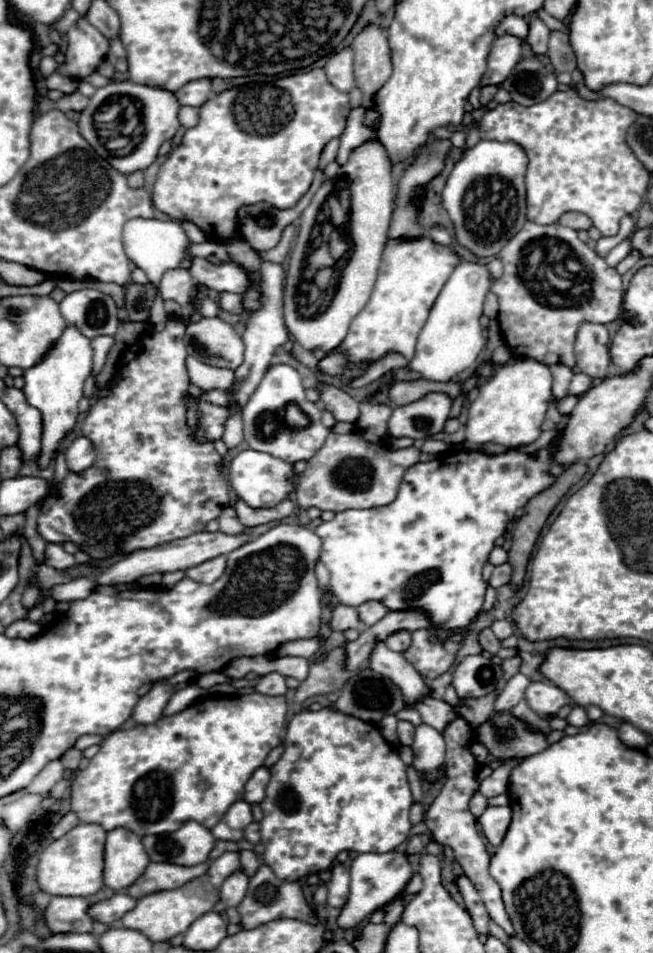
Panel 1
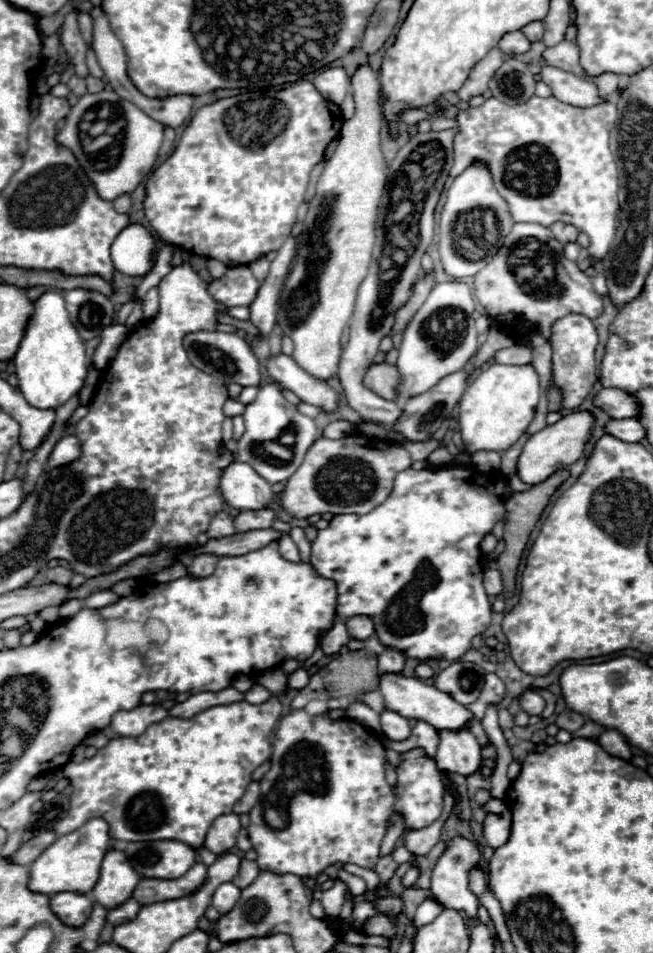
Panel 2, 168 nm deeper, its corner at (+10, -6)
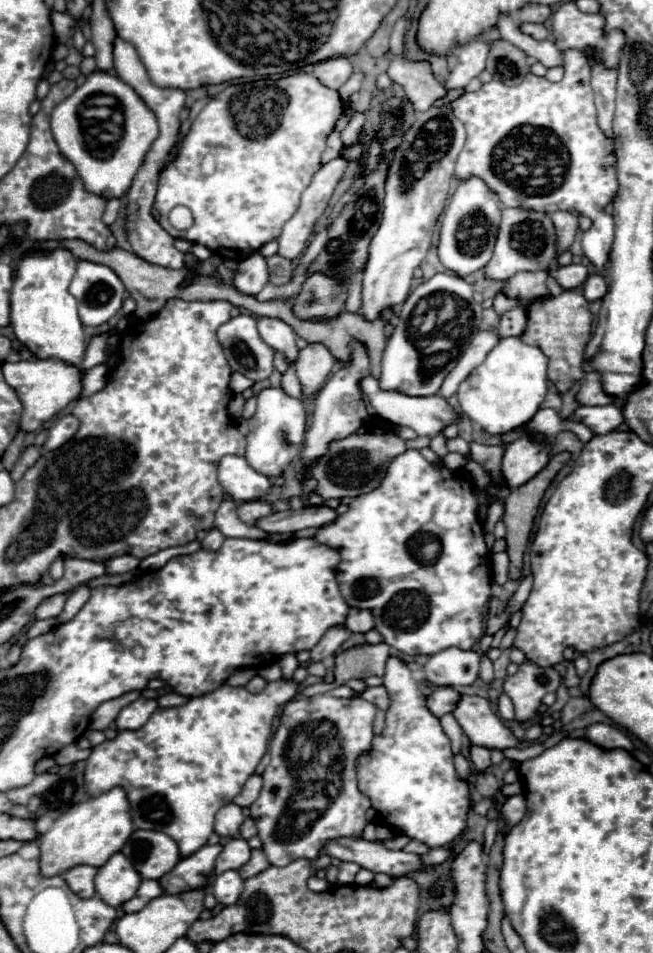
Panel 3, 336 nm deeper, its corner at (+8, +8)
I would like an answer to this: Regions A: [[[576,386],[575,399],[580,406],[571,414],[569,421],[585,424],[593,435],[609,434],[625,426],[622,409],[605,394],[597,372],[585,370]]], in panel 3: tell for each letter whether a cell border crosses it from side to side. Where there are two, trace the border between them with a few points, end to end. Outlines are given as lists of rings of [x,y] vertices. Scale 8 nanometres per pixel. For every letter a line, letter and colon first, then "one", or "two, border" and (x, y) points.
A: two, border (612, 403), (596, 405), (580, 405)

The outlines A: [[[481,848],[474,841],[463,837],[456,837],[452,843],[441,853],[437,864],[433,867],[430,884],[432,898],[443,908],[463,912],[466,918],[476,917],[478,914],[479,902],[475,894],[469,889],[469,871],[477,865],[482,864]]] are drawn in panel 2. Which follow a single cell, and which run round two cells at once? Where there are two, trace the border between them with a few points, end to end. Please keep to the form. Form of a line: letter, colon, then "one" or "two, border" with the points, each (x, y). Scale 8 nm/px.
A: one

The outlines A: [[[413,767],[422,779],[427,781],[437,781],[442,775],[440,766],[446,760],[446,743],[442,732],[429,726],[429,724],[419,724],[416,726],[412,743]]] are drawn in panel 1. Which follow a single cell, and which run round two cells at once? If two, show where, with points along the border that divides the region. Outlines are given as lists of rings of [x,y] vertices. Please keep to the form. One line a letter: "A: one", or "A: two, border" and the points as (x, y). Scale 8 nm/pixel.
A: one

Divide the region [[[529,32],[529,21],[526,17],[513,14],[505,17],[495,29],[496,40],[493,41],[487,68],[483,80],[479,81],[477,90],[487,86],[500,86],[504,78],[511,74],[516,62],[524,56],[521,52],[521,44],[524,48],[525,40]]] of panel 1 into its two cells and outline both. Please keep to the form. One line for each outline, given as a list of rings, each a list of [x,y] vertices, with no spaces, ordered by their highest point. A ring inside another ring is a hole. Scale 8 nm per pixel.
[[[513,14],[505,17],[495,29],[495,37],[516,36],[526,40],[529,32],[529,21],[526,17],[519,17]]]
[[[516,36],[496,37],[493,41],[489,57],[487,57],[487,68],[483,80],[479,81],[477,90],[487,86],[500,86],[504,78],[511,74],[516,62],[524,56],[521,52],[521,44],[524,48],[525,40]]]

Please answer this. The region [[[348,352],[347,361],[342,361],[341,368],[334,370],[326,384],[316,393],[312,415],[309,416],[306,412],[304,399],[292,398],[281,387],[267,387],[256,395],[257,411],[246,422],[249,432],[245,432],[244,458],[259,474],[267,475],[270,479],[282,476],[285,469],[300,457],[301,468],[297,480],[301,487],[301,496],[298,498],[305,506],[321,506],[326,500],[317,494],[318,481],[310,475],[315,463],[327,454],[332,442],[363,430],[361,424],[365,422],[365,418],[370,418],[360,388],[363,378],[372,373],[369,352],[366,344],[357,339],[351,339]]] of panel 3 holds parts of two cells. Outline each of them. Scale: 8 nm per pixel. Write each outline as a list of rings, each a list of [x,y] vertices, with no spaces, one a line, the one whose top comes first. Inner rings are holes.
[[[351,339],[348,347],[348,359],[342,361],[341,368],[334,370],[329,379],[318,393],[314,401],[312,415],[309,416],[307,431],[305,431],[304,445],[300,451],[301,468],[299,468],[299,484],[301,487],[301,502],[305,506],[321,506],[325,502],[325,498],[317,494],[318,481],[313,475],[310,475],[315,463],[327,454],[328,447],[336,439],[345,439],[351,434],[363,430],[361,424],[365,422],[365,418],[369,420],[366,405],[363,403],[362,391],[360,383],[363,378],[371,375],[372,365],[370,364],[369,352],[364,342],[357,339]]]
[[[283,388],[263,389],[258,395],[257,411],[252,418],[246,422],[249,425],[249,432],[246,430],[246,452],[244,458],[247,459],[247,464],[253,470],[259,471],[259,474],[267,475],[267,478],[276,478],[282,476],[284,471],[293,461],[298,459],[302,445],[304,445],[305,431],[307,431],[309,423],[309,415],[304,406],[304,399],[292,398],[283,391]]]

